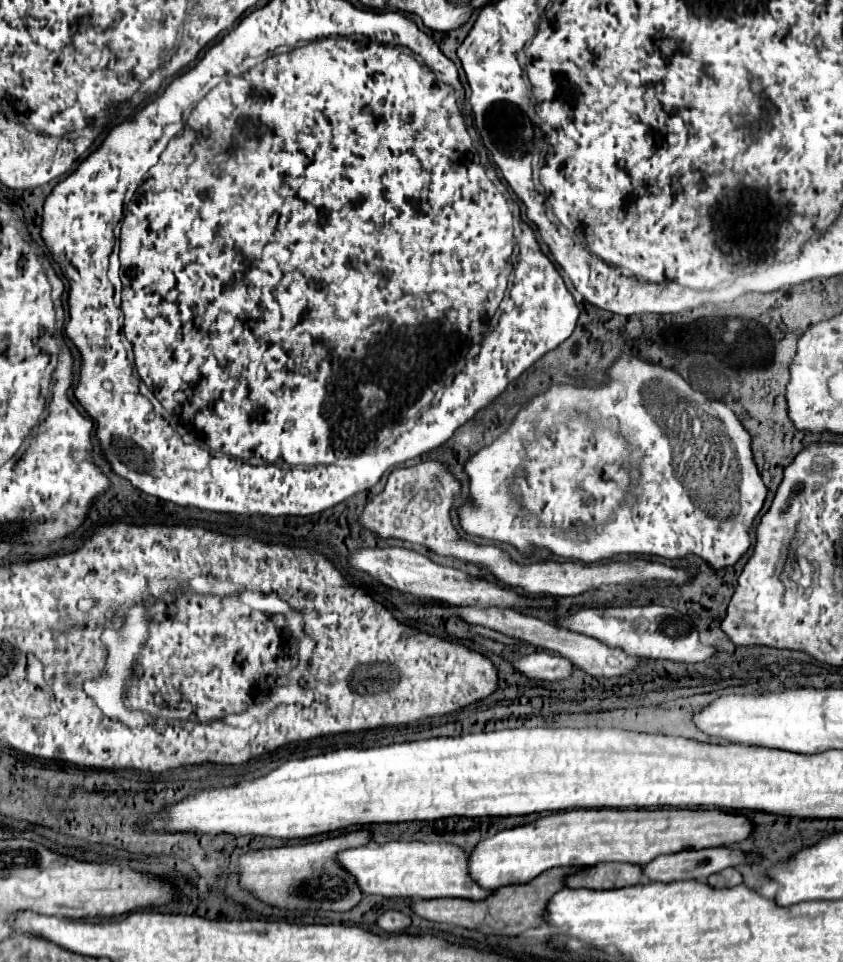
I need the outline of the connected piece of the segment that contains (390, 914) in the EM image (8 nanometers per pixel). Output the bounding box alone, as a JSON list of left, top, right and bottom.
[378,910,410,934]

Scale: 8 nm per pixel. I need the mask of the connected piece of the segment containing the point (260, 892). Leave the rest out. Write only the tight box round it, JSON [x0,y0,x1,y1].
[238,830,370,910]

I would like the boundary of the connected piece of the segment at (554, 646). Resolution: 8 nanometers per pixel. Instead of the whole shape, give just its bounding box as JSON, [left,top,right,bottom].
[414,598,642,678]

